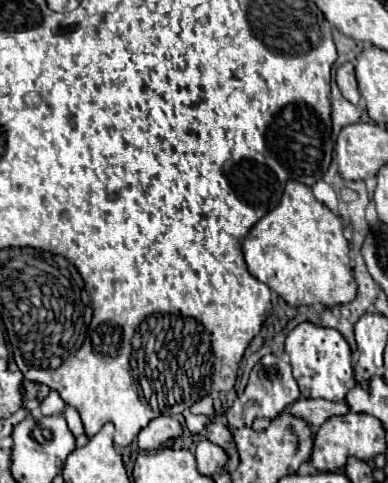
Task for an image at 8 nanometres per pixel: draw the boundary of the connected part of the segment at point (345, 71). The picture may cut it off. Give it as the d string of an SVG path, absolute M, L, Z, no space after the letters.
M344 63L344 65L336 71L336 83L338 83L342 95L344 95L350 103L354 103L354 105L360 103L360 91L358 91L358 81L356 81L352 63Z

